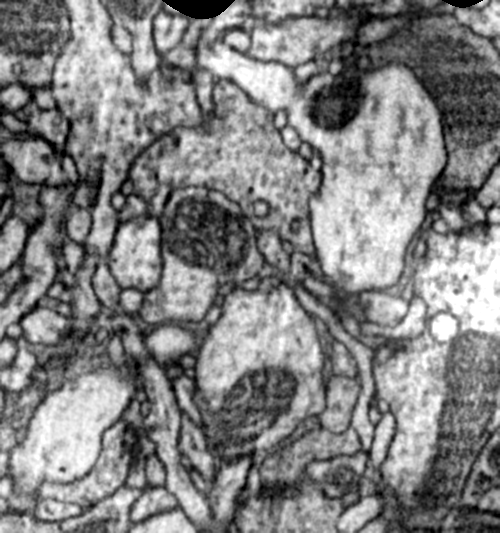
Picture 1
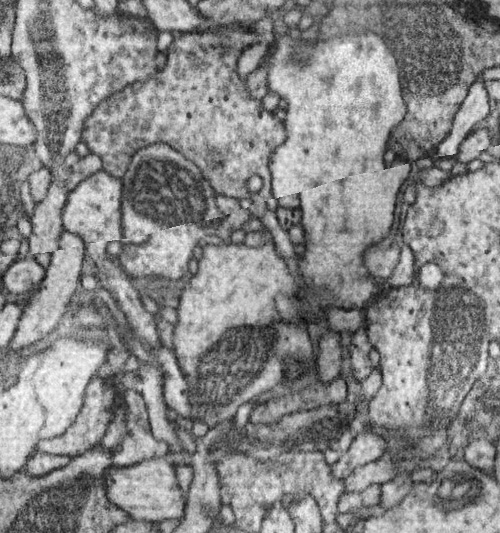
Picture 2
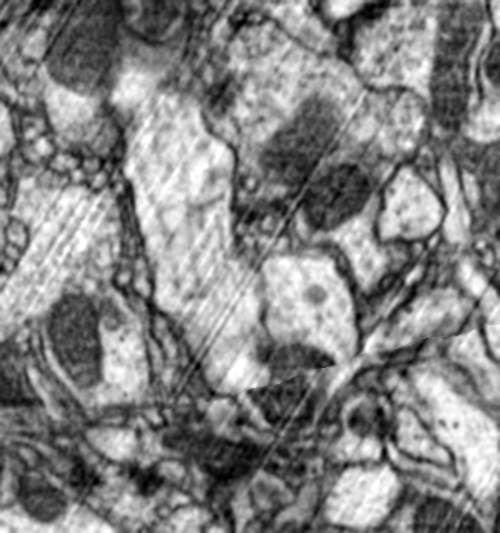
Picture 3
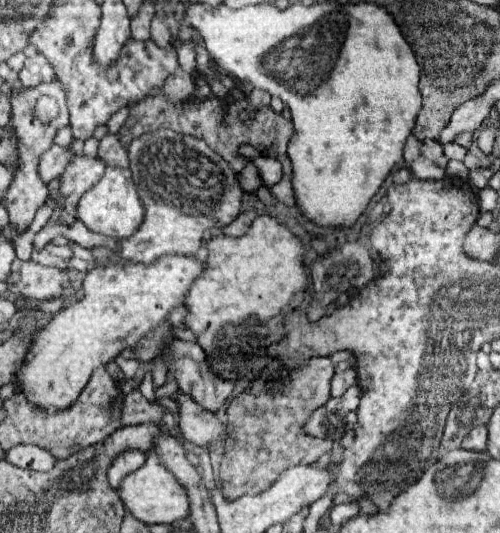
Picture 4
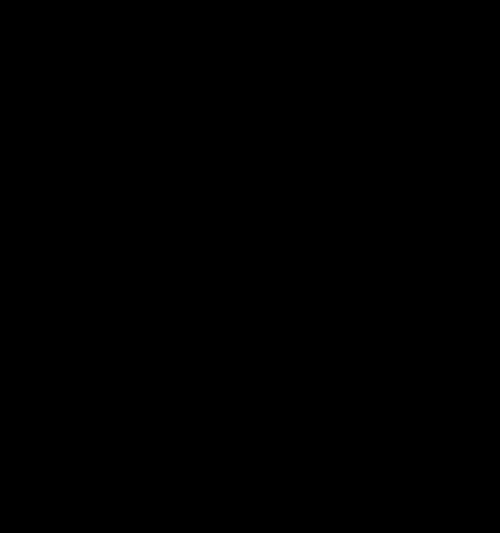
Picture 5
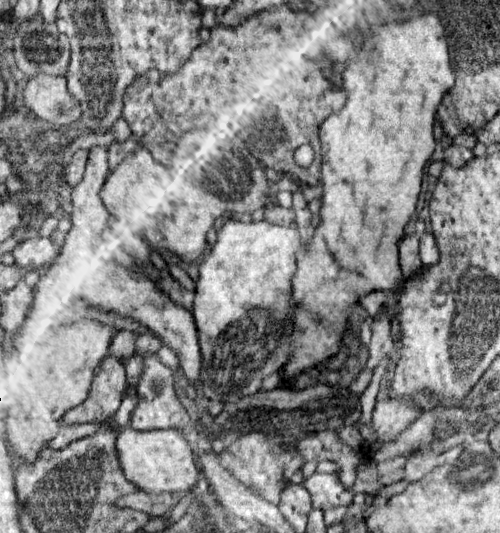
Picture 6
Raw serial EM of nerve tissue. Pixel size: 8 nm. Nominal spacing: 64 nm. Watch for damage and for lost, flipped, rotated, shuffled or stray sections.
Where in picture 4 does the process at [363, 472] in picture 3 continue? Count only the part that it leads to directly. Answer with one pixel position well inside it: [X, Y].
[152, 494]

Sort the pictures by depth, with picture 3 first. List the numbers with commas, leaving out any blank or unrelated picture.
3, 6, 2, 1, 4

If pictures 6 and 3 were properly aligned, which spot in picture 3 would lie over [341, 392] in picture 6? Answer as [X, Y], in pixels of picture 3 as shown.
[173, 424]

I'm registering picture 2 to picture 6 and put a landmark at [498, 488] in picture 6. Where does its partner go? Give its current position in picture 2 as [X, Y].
[481, 511]

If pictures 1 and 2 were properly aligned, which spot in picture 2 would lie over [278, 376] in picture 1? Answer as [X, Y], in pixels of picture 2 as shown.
[265, 325]

